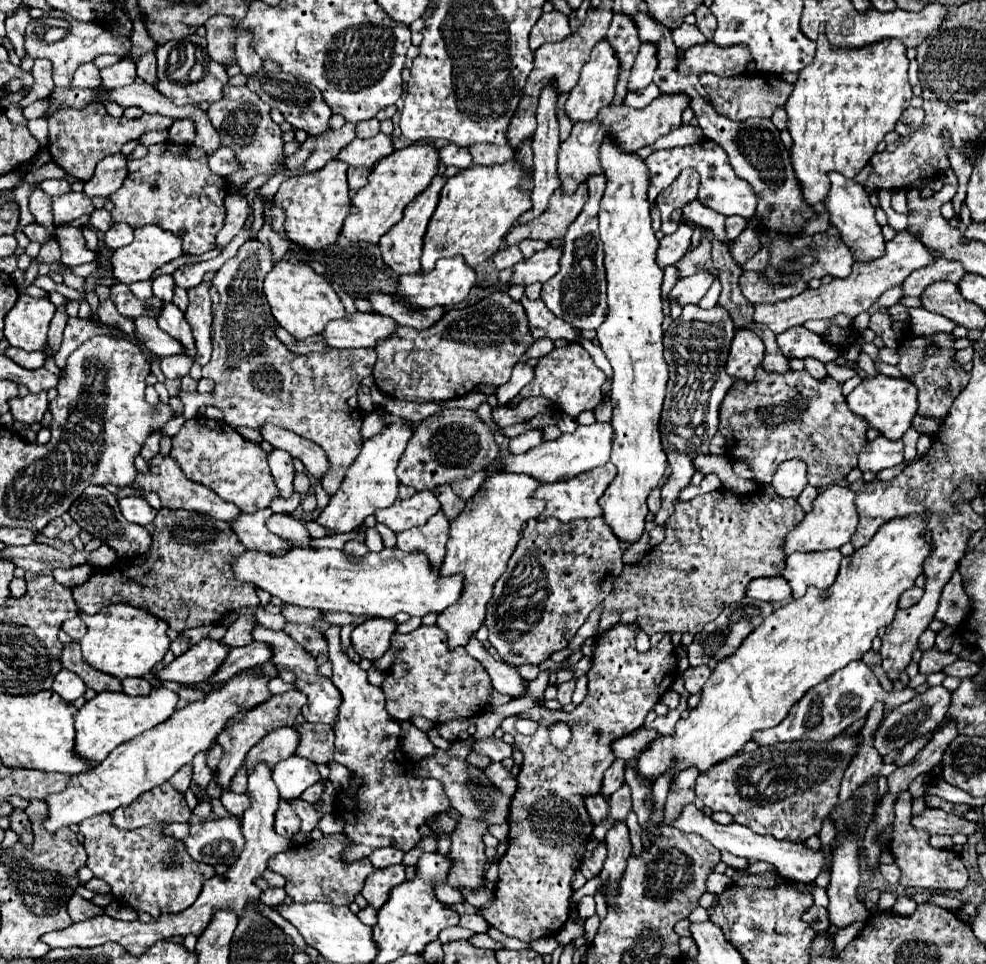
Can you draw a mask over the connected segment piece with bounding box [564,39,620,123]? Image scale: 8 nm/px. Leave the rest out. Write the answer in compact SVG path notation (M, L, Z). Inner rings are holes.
M602 39L594 49L592 49L592 55L590 55L590 61L582 67L582 73L580 73L580 81L578 85L570 91L568 95L568 101L564 105L566 109L566 115L570 117L572 123L576 121L592 121L596 119L598 111L606 105L612 103L614 99L614 85L616 85L616 79L618 79L618 71L620 71L620 63L618 63L618 57L616 53L612 51L612 47L608 45L606 39Z

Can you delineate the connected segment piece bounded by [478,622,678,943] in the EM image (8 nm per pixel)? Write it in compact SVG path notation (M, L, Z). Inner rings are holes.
M636 622L628 625L616 623L612 629L594 637L592 667L586 673L588 695L572 713L532 707L522 715L504 719L500 725L502 731L514 735L524 755L524 763L518 773L520 789L510 805L508 851L498 863L500 873L494 901L480 907L478 915L482 915L490 927L496 927L508 937L530 943L534 939L556 935L568 921L572 895L570 883L574 875L572 861L576 851L592 837L594 829L582 799L590 793L600 793L604 771L614 761L610 749L612 741L642 727L646 713L654 709L678 675L670 635L646 653L638 653L636 636L639 629ZM522 717L538 723L534 735L526 737L514 731L516 719ZM554 723L566 723L572 731L572 739L564 749L556 749L548 743L548 727Z

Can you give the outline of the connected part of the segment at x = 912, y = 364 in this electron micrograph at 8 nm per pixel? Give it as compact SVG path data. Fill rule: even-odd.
M938 333L930 339L926 337L912 337L912 335L904 335L898 347L898 355L900 355L900 363L898 369L902 371L902 375L912 381L918 389L918 415L922 417L944 417L948 413L948 409L952 407L952 401L960 395L960 391L968 385L970 381L970 373L966 373L960 365L952 363L954 357L954 349L952 349L954 337L950 333ZM936 345L938 353L934 355L924 355L924 351Z

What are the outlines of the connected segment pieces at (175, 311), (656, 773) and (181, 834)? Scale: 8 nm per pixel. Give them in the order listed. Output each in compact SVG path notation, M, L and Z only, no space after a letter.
M166 303L164 309L160 311L158 325L162 331L166 331L170 337L174 337L176 341L180 341L184 345L184 355L192 357L194 341L192 341L190 325L184 319L184 311L180 311L174 303Z
M910 515L910 517L906 517L906 519L892 519L892 521L888 521L886 525L882 525L882 527L878 529L878 533L874 535L874 539L872 539L868 545L864 545L862 549L854 551L850 557L844 557L844 559L842 559L840 573L838 573L834 585L828 589L828 593L826 593L828 597L826 597L826 599L820 599L822 593L820 593L816 587L810 587L808 593L806 593L802 599L792 601L792 603L776 609L770 617L766 617L766 619L752 631L752 635L748 635L748 637L742 641L742 645L736 649L736 653L734 653L732 657L726 657L724 661L718 661L718 665L716 665L716 669L712 671L710 679L708 679L708 681L704 683L704 687L702 687L702 697L700 697L698 707L694 707L694 709L688 713L686 719L680 719L680 721L676 723L676 733L674 733L672 737L664 737L664 739L658 737L658 739L638 757L638 763L636 763L638 775L640 775L640 777L646 777L646 779L650 779L650 781L656 781L660 775L664 775L664 773L670 771L670 779L674 781L680 771L690 769L690 767L696 767L700 773L706 773L712 765L722 763L724 759L740 753L740 751L744 749L744 745L746 745L748 741L752 741L752 735L754 735L756 731L762 731L762 729L768 729L768 727L776 727L776 725L788 715L788 711L792 709L792 705L798 703L808 689L812 689L814 685L826 681L832 673L836 673L838 669L846 667L850 661L862 659L862 655L864 655L866 651L870 651L872 639L878 635L878 629L888 627L888 625L892 623L894 613L896 613L896 609L898 609L898 599L900 599L900 595L902 595L906 589L914 587L914 579L922 573L922 563L924 563L924 559L926 559L926 557L930 555L930 551L932 551L932 547L930 547L930 537L928 537L928 535L920 537L920 533L924 531L924 527L926 527L926 521L924 521L924 517L920 517L920 515Z
M170 823L170 825L162 827L162 835L176 837L176 839L188 837L188 831L190 831L190 823Z

